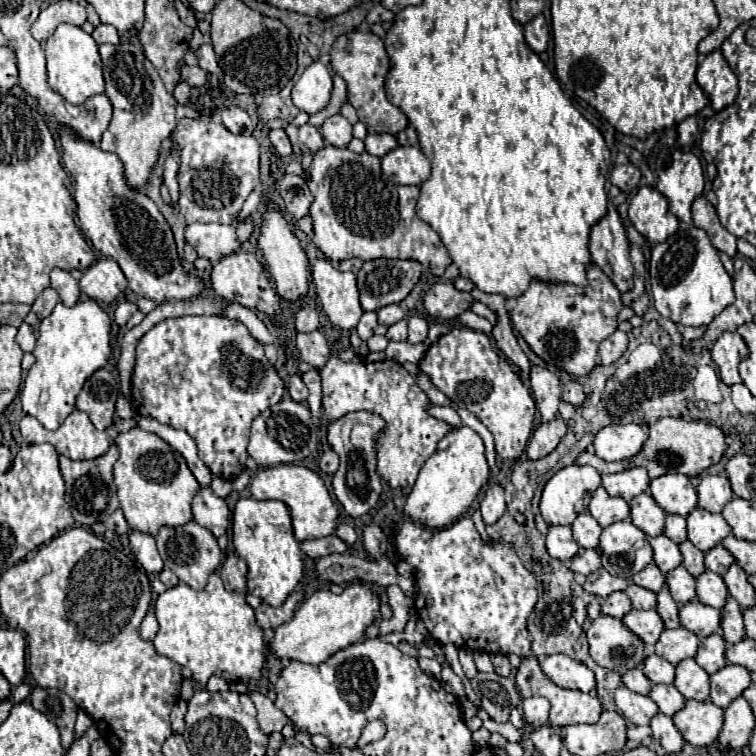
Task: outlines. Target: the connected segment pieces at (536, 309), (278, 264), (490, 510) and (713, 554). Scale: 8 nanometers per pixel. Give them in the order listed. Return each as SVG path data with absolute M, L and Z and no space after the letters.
M595 262L587 264L587 280L589 284L581 288L535 278L511 310L511 322L529 348L549 366L557 366L575 376L589 374L597 364L597 348L601 340L617 330L617 314L623 308L617 286Z
M269 202L269 206L267 206L265 222L263 222L261 236L259 236L259 248L263 250L263 256L265 256L265 260L269 264L269 272L273 276L275 290L279 292L279 296L283 296L283 298L287 298L291 302L307 296L307 256L301 250L297 236L289 230L289 224L281 216L275 202Z
M489 484L485 498L481 502L481 514L485 524L493 524L505 512L505 490L501 484Z
M717 544L715 548L711 548L707 554L705 554L705 568L709 568L711 572L717 572L717 574L725 574L725 570L733 564L733 556L721 546Z

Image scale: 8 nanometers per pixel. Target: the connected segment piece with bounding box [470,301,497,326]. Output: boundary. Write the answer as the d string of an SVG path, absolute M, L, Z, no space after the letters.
M474 301L472 306L470 307L470 310L479 316L488 318L493 326L497 323L497 317L495 316L495 314L491 312L491 310L487 306L478 301Z

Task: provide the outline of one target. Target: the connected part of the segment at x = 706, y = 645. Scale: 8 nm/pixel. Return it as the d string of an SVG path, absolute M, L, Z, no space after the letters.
M711 634L705 640L701 640L697 656L695 656L697 664L707 672L713 674L717 670L721 670L727 660L725 660L725 640L719 634Z

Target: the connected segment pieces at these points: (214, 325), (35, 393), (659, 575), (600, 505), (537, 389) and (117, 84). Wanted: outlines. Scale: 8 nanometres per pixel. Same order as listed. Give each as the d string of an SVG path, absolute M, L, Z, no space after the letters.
M181 316L181 318L167 318L159 324L155 324L149 332L143 334L143 338L139 340L137 344L137 352L135 352L135 370L133 370L133 388L131 388L131 394L133 394L133 410L137 414L147 414L147 416L153 416L157 418L161 424L167 424L167 426L173 426L173 428L179 428L179 430L185 430L189 432L189 436L195 440L197 448L199 448L199 456L201 460L207 464L207 468L211 470L213 476L219 476L219 478L225 478L225 480L233 480L235 476L239 476L243 470L245 470L245 460L247 460L247 442L249 442L249 426L253 422L253 418L257 414L261 414L263 410L267 410L269 406L277 404L285 392L285 384L283 380L277 376L275 368L269 364L269 360L265 358L263 354L263 344L257 342L249 330L241 324L241 322L235 322L235 320L227 320L227 318L219 318L219 316Z
M81 296L75 306L59 302L51 316L41 320L37 346L33 350L35 364L31 366L21 390L23 412L35 416L47 430L57 430L73 412L75 398L85 380L103 368L111 356L111 318L97 300Z
M649 564L641 572L633 574L631 576L631 582L637 584L637 586L647 588L651 592L657 592L657 590L661 590L665 586L665 574L655 564Z
M601 486L593 492L587 510L603 528L613 522L629 518L629 504L623 498L609 496Z
M531 366L531 390L541 412L541 420L553 420L557 416L557 406L561 400L561 380L555 372L541 366Z
M121 42L117 46L103 44L99 46L99 54L103 60L105 94L113 104L113 120L107 132L103 134L101 150L117 154L123 162L125 182L133 190L143 192L147 188L151 174L155 172L161 142L177 126L177 102L165 90L161 78L157 76L151 62L145 58L141 46L135 46L131 42Z

